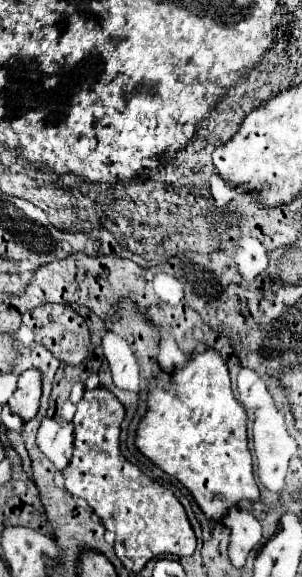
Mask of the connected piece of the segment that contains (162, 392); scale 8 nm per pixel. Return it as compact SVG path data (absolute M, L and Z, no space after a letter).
M204 350L194 360L190 360L184 368L174 370L170 374L156 374L150 382L148 396L148 412L142 418L136 432L138 450L150 458L160 470L180 480L194 496L202 512L208 520L222 522L222 518L230 512L230 508L238 508L242 502L258 502L260 488L254 480L252 456L248 450L246 436L248 416L244 406L234 398L230 388L228 366L216 350Z

